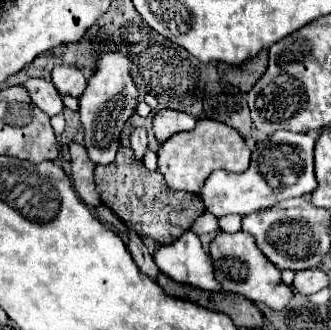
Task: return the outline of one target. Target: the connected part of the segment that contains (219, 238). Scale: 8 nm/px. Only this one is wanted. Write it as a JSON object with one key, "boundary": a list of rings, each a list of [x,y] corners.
{"boundary":[[[218,232],[216,238],[210,242],[210,258],[214,266],[214,276],[224,290],[242,294],[254,304],[266,304],[274,310],[282,310],[290,302],[292,290],[280,280],[280,270],[274,268],[270,260],[266,260],[266,256],[258,250],[254,236],[250,236],[248,232]]]}

